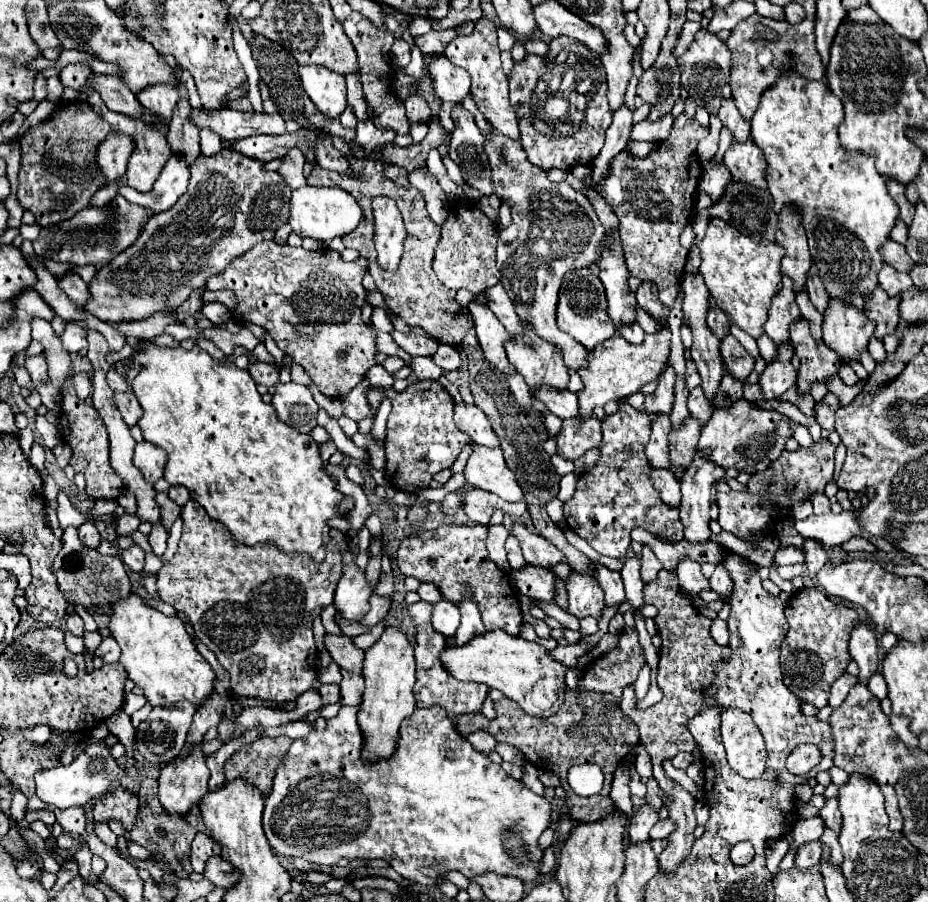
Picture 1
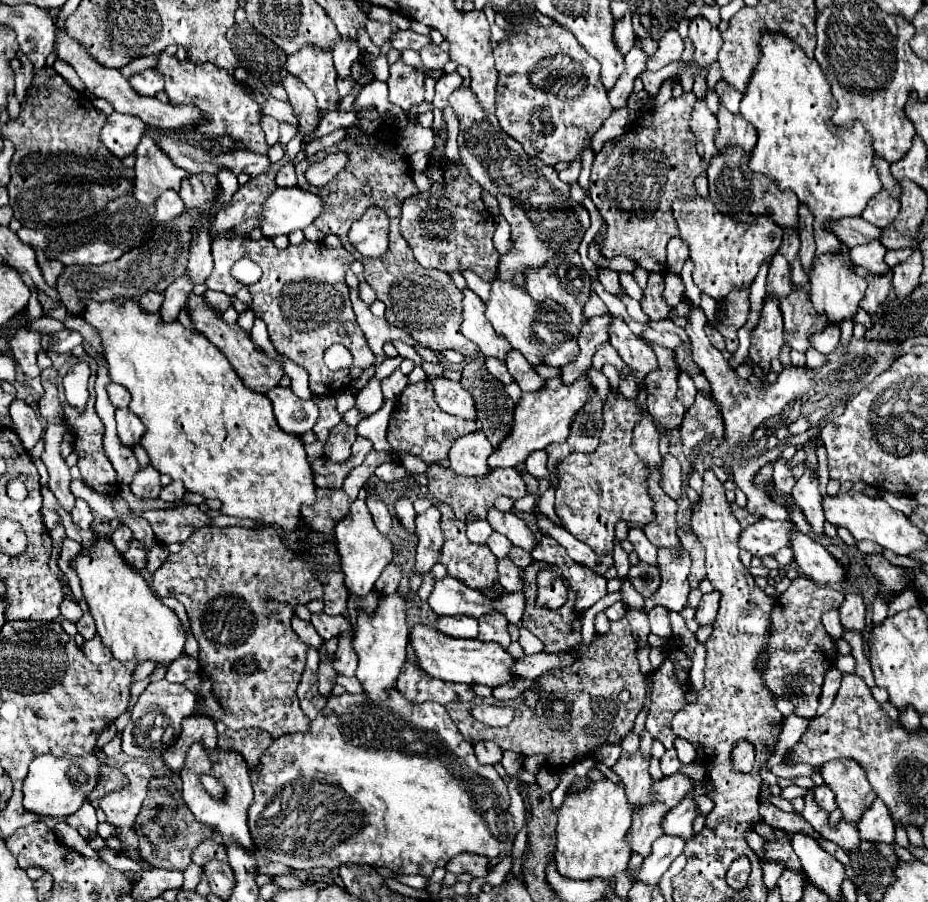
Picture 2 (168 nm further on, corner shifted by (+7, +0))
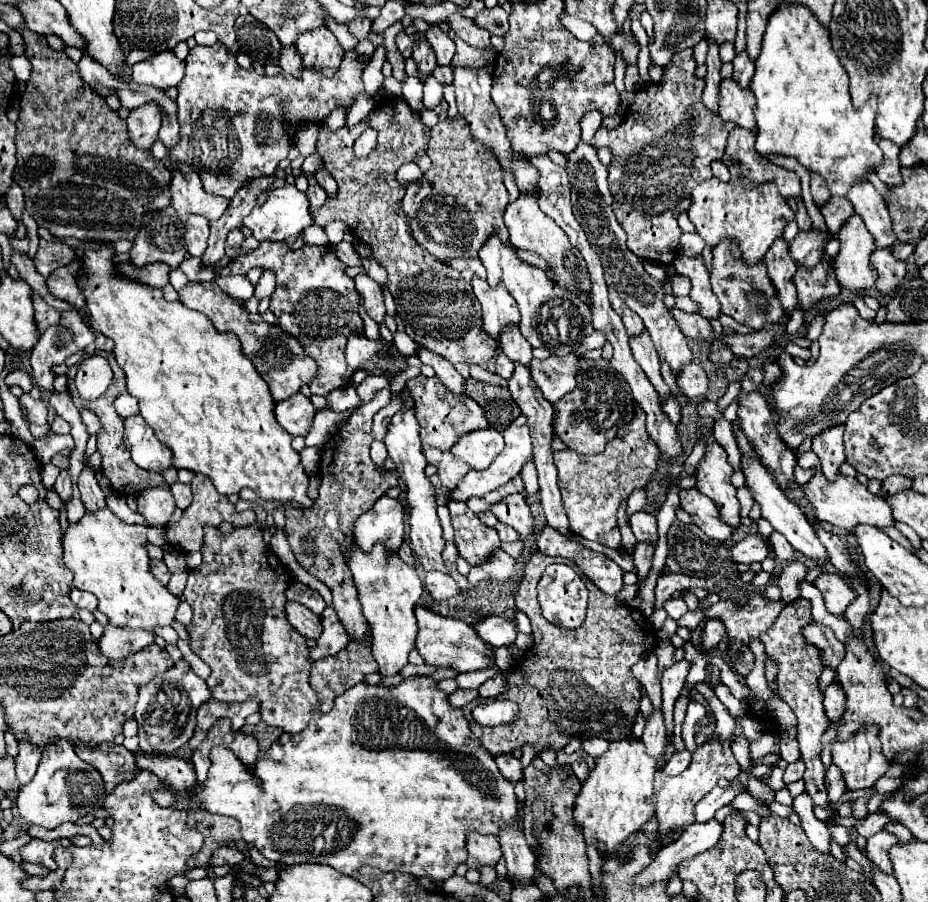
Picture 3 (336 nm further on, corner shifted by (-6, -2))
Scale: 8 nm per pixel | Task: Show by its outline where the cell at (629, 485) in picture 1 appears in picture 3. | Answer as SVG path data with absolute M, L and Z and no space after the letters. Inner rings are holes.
M639 409L639 417L619 429L619 433L607 443L605 451L599 455L581 455L573 449L555 453L555 467L559 471L559 489L563 507L573 533L597 541L605 547L619 549L621 533L617 527L617 509L623 499L635 489L645 489L657 469L659 449L651 441L645 429L645 417Z

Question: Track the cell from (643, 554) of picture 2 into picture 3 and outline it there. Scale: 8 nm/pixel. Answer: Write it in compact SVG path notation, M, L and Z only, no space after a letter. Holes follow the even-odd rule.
M637 511L629 517L629 521L637 541L657 541L657 521L649 513Z

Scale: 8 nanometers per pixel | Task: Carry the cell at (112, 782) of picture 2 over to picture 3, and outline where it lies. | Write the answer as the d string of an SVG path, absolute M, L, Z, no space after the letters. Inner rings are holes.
M75 743L75 753L101 773L107 793L117 783L131 781L135 775L135 755L123 745L101 743L99 747L89 747L85 743Z

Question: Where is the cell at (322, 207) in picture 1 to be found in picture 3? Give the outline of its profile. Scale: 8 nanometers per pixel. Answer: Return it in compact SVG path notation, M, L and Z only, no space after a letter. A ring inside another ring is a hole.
M279 185L275 189L271 189L267 193L267 199L265 203L257 205L245 219L243 219L243 225L251 231L251 235L257 239L257 241L283 241L285 237L297 237L307 225L311 225L313 219L309 215L309 201L307 201L307 195L297 191L295 185Z

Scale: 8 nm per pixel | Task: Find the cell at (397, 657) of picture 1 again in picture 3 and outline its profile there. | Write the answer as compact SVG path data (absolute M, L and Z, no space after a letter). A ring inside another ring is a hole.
M355 541L351 545L343 545L341 547L343 555L345 555L345 561L353 573L353 579L355 579L355 585L357 585L357 591L359 591L359 601L361 601L361 607L363 607L363 615L371 627L371 633L373 633L373 657L375 661L379 663L379 673L383 677L391 677L391 675L397 675L399 669L403 665L407 665L407 655L411 653L411 649L415 649L415 637L417 637L417 621L415 621L415 605L423 593L423 583L421 583L421 577L417 573L417 569L409 567L407 563L401 561L401 557L393 551L387 551L383 543L375 543L371 551L363 551Z

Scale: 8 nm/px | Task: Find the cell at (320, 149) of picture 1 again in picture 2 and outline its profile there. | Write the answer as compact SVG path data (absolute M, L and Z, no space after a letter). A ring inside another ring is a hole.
M288 75L284 79L284 89L288 91L288 99L290 99L292 107L296 109L298 133L302 135L302 139L306 139L320 125L320 117L318 117L320 111L316 107L316 99L314 99L312 91L308 91L308 87L302 85L298 79L292 79L292 75Z

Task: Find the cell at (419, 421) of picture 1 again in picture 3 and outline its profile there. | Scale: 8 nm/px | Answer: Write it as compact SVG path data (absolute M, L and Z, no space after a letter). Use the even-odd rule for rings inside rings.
M417 375L415 379L407 381L407 389L415 401L415 415L421 427L421 443L431 445L443 451L449 451L451 445L471 429L483 429L487 427L487 419L483 409L469 399L467 395L455 395L451 393L437 377L423 377Z

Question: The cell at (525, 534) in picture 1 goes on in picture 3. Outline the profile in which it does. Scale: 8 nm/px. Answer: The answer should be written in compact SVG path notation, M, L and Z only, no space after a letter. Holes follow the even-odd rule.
M521 493L507 495L499 503L491 505L491 513L501 523L509 523L521 535L521 539L533 533L533 517L531 517L529 505L525 503L525 495Z

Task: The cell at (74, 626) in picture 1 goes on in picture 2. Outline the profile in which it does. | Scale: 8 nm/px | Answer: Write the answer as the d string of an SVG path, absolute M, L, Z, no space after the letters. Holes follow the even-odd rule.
M64 599L64 601L62 601L62 605L60 605L60 613L62 613L62 617L68 619L70 623L78 623L78 619L82 617L82 609L80 609L80 605L78 605L76 601L72 601L72 599Z

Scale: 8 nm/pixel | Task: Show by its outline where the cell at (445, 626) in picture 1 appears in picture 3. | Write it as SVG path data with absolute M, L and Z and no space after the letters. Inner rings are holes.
M497 615L487 617L483 623L473 623L473 627L477 629L477 635L485 643L489 643L491 647L513 645L515 643L515 637L517 637L515 625L509 619L497 617Z

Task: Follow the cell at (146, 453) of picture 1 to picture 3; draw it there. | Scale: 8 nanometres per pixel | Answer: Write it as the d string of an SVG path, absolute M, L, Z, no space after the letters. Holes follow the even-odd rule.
M167 485L145 489L143 493L137 495L137 503L139 503L137 511L145 517L147 525L151 527L165 527L171 513L175 511L175 499Z

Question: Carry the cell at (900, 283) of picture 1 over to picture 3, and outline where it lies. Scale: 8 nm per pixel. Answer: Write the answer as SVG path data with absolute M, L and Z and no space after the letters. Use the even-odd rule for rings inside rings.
M859 181L849 189L847 199L863 217L869 233L875 237L877 249L891 247L895 243L895 233L891 231L891 217L887 213L885 201L875 191L875 187L869 181Z

